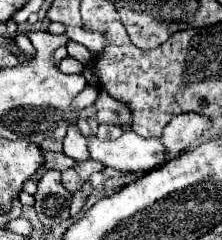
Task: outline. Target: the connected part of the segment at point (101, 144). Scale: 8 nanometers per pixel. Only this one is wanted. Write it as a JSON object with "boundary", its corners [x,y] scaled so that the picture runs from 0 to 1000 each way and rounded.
{"boundary":[[[595,542],[532,583],[459,583],[405,550],[396,633],[414,667],[541,717],[667,717],[748,675],[748,633],[712,575],[658,583]]]}

